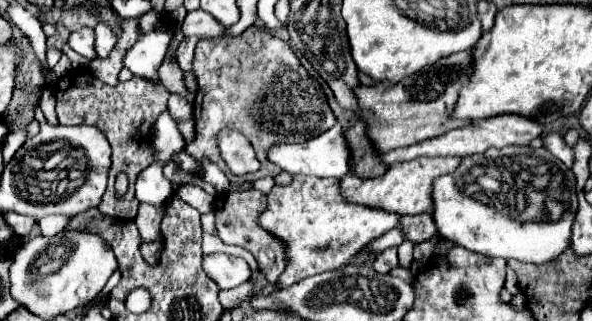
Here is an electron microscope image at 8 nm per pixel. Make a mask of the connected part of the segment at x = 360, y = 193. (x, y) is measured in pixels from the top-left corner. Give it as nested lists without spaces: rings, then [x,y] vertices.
[[[421,157],[405,163],[391,165],[385,175],[373,177],[373,179],[359,179],[355,175],[343,175],[339,179],[341,183],[341,195],[349,203],[397,213],[397,215],[421,215],[431,209],[431,191],[433,191],[433,179],[453,173],[457,165],[461,163],[459,157]]]

